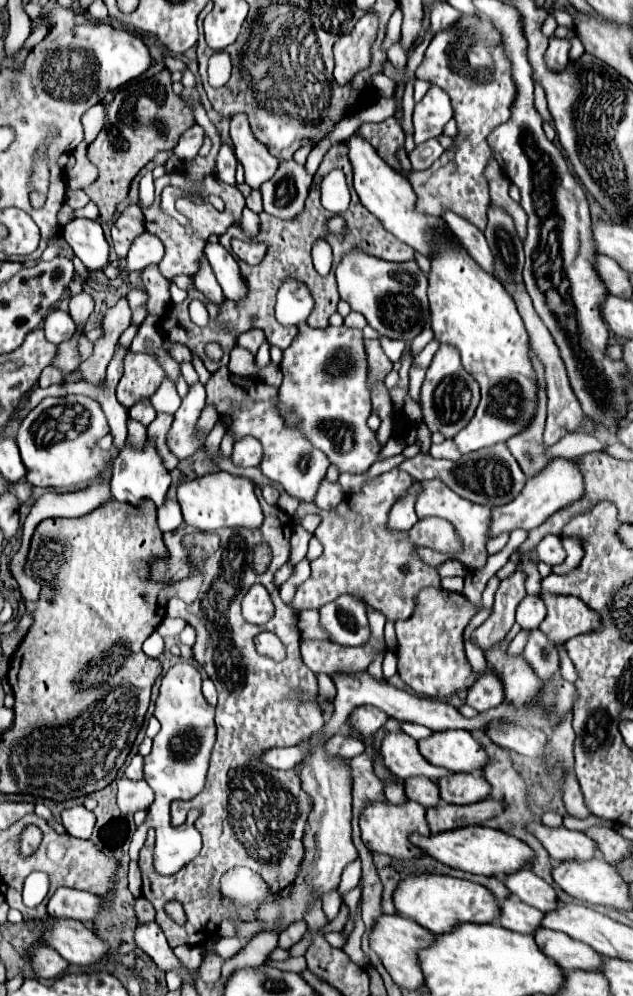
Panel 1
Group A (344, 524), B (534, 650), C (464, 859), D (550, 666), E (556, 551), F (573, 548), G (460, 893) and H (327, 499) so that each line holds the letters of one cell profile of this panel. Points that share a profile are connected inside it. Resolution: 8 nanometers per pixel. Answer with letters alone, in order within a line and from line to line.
A
B D
C
E
F
G
H

